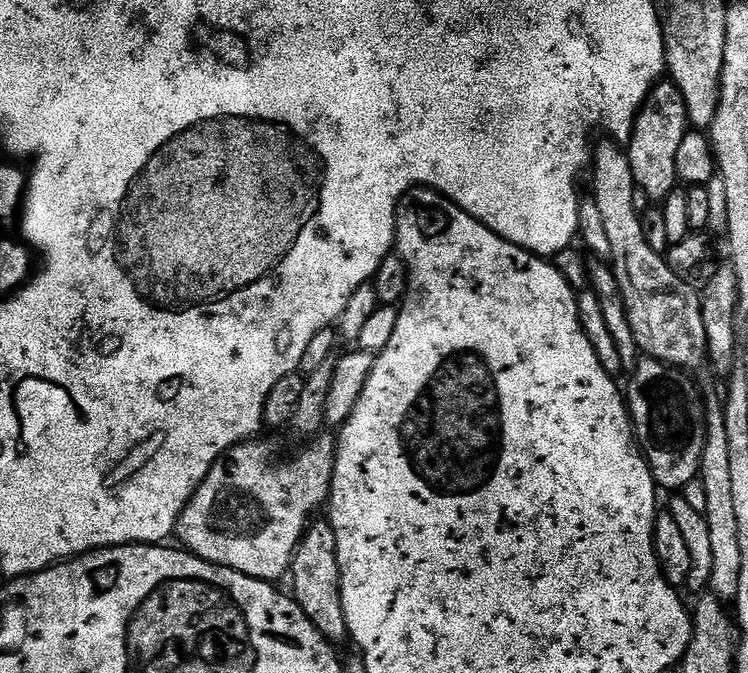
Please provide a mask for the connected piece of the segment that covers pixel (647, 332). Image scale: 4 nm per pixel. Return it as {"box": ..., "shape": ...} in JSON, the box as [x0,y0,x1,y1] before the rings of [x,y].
{"box":[590,143,706,370],"shape":[[[615,143],[596,144],[594,155],[590,161],[590,176],[592,172],[591,199],[595,200],[602,223],[606,226],[607,240],[610,242],[612,255],[610,267],[616,273],[618,286],[624,295],[626,314],[630,322],[630,330],[636,339],[636,347],[645,357],[658,360],[673,369],[692,370],[688,368],[705,367],[706,364],[706,330],[702,326],[702,310],[700,309],[701,293],[682,282],[674,270],[670,270],[667,259],[661,253],[650,250],[646,243],[646,234],[642,234],[641,215],[636,213],[633,205],[633,193],[637,188],[634,174],[630,170],[628,153]]]}

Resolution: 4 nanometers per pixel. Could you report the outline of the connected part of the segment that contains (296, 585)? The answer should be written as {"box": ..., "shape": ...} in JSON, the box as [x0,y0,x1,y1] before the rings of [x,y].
{"box":[291,518,348,646],"shape":[[[316,518],[309,523],[299,546],[296,547],[296,553],[292,555],[291,580],[294,599],[306,614],[308,621],[324,635],[325,640],[339,646],[348,636],[348,627],[346,626],[346,614],[342,610],[336,539],[331,523],[327,519]]]}

